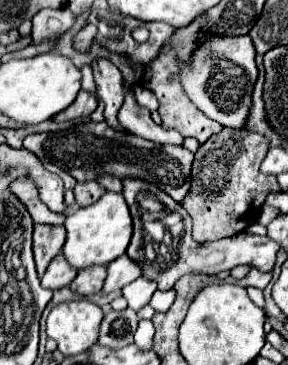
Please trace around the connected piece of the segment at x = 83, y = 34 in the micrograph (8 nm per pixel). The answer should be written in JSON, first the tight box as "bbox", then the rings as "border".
{"bbox":[73,27,95,51],"border":[[[87,27],[87,29],[81,29],[79,33],[73,35],[73,49],[77,51],[89,51],[91,49],[91,43],[93,43],[93,35],[95,35],[95,27]]]}

